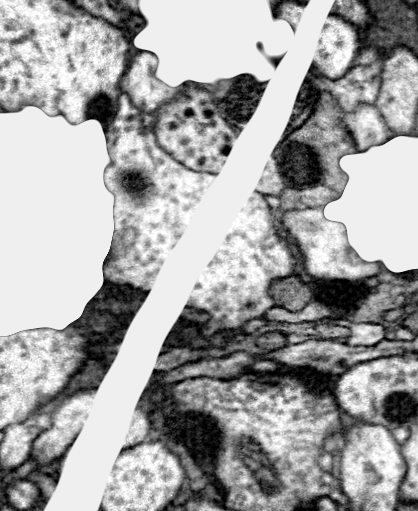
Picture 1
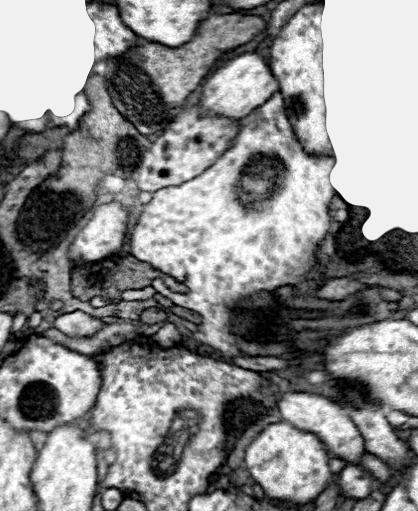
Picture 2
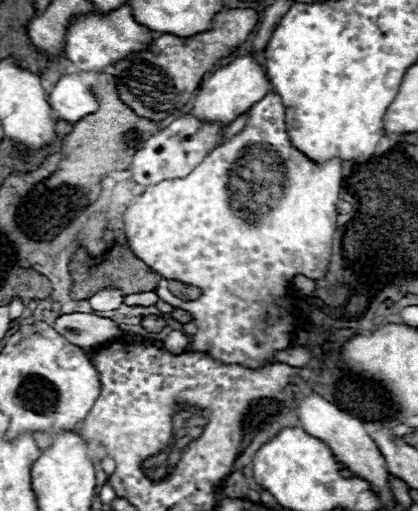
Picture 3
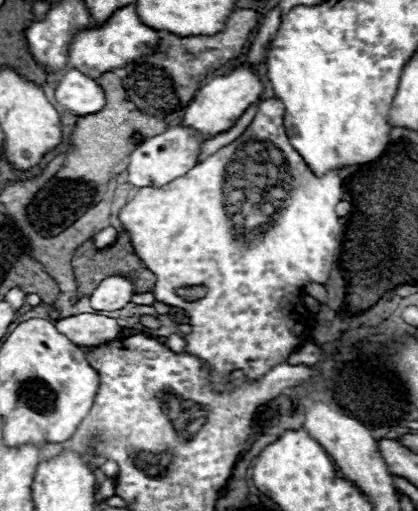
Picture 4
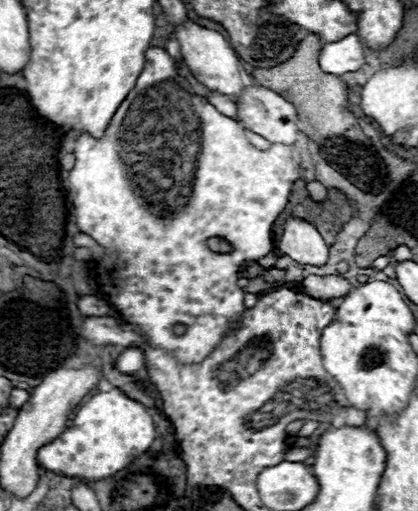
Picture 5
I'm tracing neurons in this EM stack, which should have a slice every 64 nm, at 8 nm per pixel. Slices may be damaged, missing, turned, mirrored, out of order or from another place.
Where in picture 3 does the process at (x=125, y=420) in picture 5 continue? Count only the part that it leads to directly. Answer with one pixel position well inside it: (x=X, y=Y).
(x=301, y=473)

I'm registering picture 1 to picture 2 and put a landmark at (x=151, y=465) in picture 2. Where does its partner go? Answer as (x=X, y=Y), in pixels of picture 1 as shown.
(x=286, y=484)

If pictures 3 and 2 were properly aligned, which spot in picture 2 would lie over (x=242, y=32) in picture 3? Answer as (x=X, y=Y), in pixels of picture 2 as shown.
(x=245, y=36)

